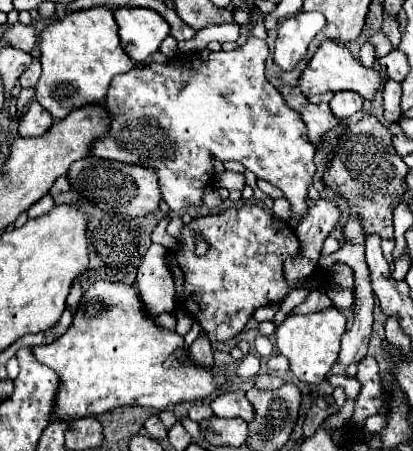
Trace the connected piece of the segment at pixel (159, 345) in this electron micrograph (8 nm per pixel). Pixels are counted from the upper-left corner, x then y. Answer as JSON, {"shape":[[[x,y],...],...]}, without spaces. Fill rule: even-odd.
{"shape":[[[95,282],[83,294],[81,304],[75,312],[73,324],[69,330],[47,346],[33,348],[35,358],[41,364],[47,364],[61,376],[61,390],[57,396],[57,418],[83,418],[97,416],[117,406],[149,406],[155,410],[165,410],[171,404],[181,402],[199,402],[215,394],[223,388],[227,378],[227,368],[205,368],[187,358],[183,336],[175,330],[167,330],[157,324],[155,316],[147,312],[139,298],[139,288],[129,284],[113,284],[113,282]],[[175,350],[183,350],[181,358],[177,358],[171,368],[163,368],[163,362],[175,354]]]}

